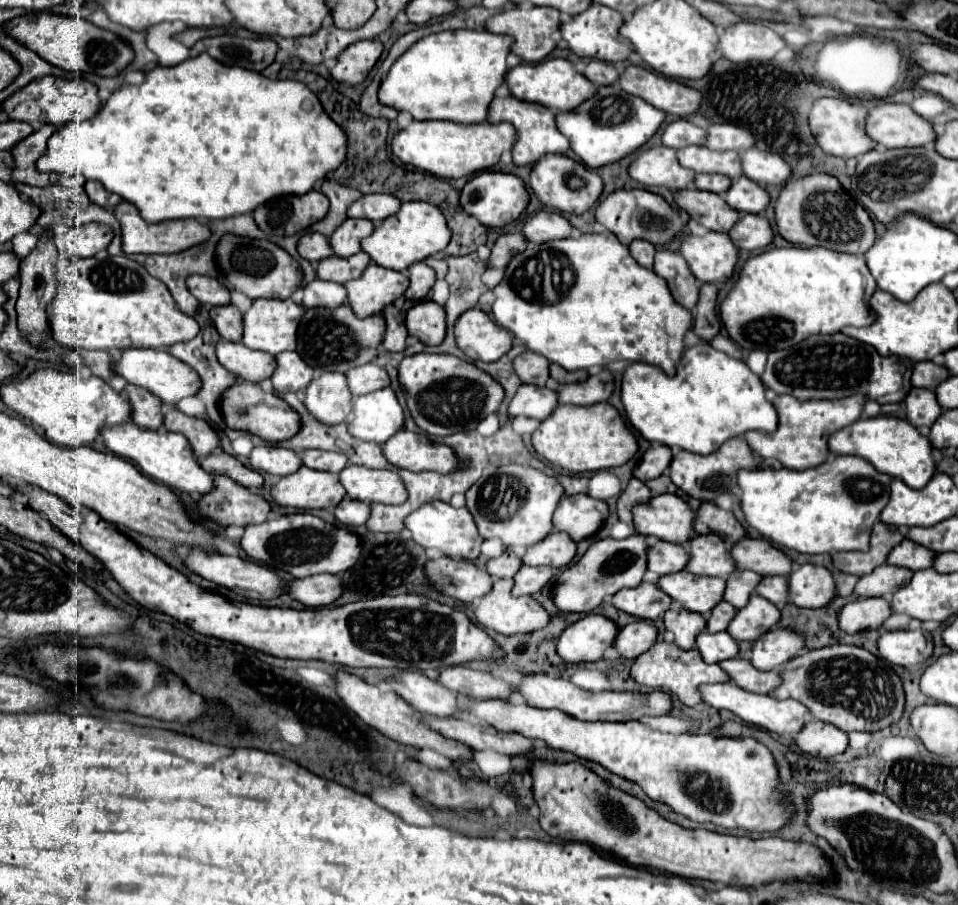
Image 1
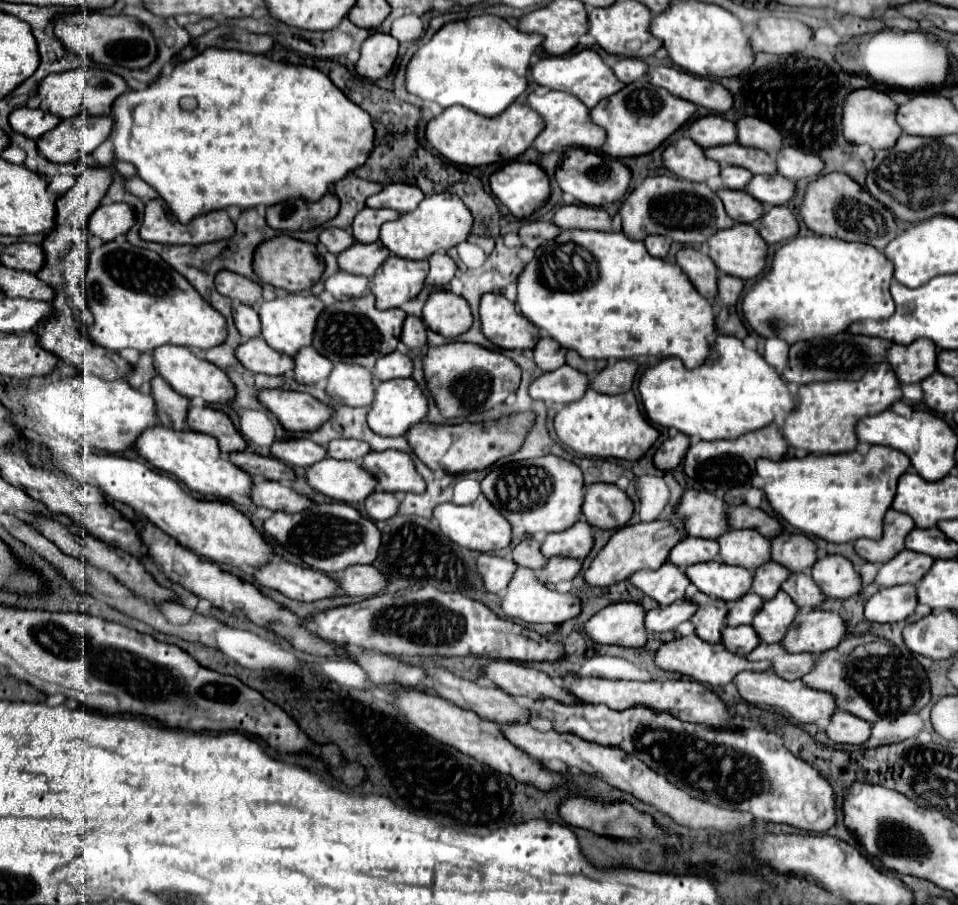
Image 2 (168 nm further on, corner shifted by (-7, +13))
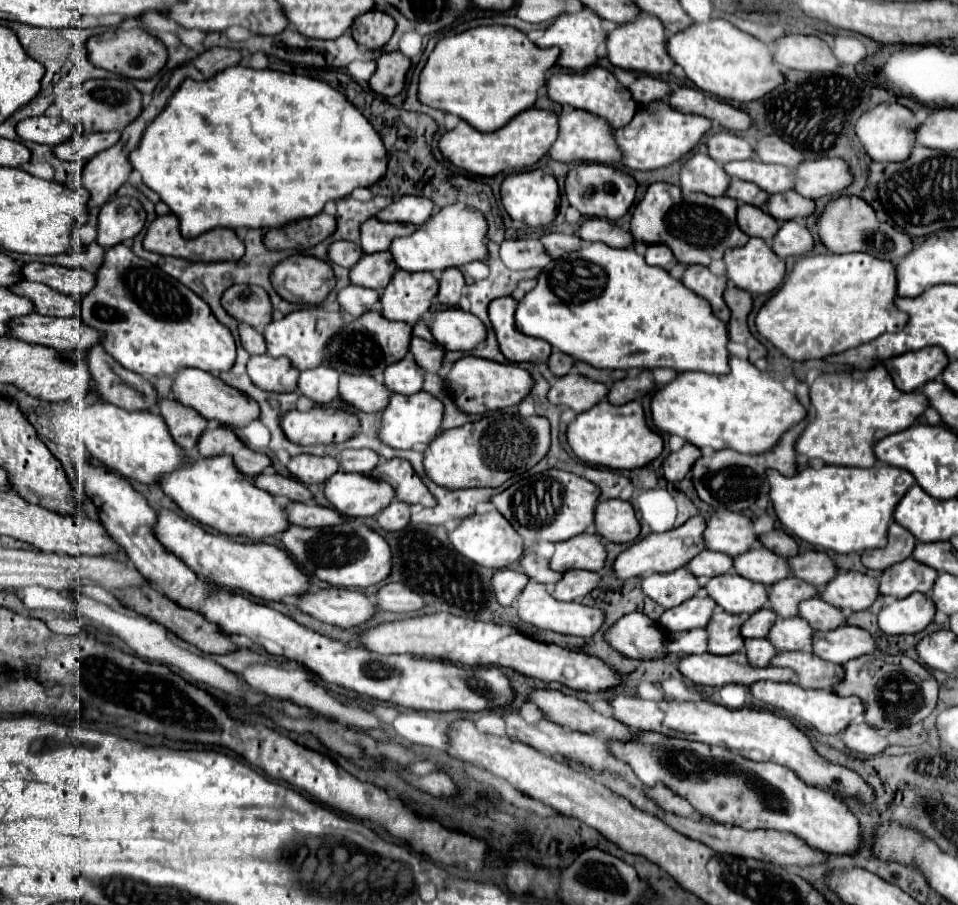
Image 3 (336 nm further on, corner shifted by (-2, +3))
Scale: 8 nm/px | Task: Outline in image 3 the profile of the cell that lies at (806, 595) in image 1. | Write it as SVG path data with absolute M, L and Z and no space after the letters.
M840 572L822 588L822 600L844 612L868 610L878 596L878 578L860 572Z

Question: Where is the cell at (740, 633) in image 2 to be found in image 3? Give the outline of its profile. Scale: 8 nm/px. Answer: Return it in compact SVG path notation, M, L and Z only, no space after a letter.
M766 638L764 640L746 640L746 654L750 656L752 666L766 668L766 666L770 666L772 658L778 656L778 650Z

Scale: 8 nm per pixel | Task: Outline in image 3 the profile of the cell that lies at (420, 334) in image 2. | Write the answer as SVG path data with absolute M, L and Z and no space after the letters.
M414 336L412 344L410 344L410 352L414 354L414 358L416 358L416 362L420 364L422 370L432 372L432 374L440 372L446 350L442 346L438 346L436 342L428 342L428 340Z

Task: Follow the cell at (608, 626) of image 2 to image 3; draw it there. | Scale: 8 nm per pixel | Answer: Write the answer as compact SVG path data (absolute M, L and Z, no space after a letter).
M646 614L622 616L608 632L606 640L624 656L636 660L656 660L668 654L668 634Z

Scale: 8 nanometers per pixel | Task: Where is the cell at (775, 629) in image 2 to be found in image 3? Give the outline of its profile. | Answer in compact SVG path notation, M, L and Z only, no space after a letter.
M780 618L772 626L768 640L774 642L774 646L780 652L786 652L786 650L810 652L814 642L814 630L804 618Z

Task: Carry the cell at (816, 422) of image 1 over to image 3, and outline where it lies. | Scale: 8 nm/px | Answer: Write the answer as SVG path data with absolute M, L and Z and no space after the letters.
M876 364L866 372L826 370L810 386L810 400L816 408L816 420L808 424L804 434L798 438L796 452L806 454L810 460L822 460L824 464L860 468L876 464L874 446L878 440L910 428L930 406L922 392L900 392L882 364Z

